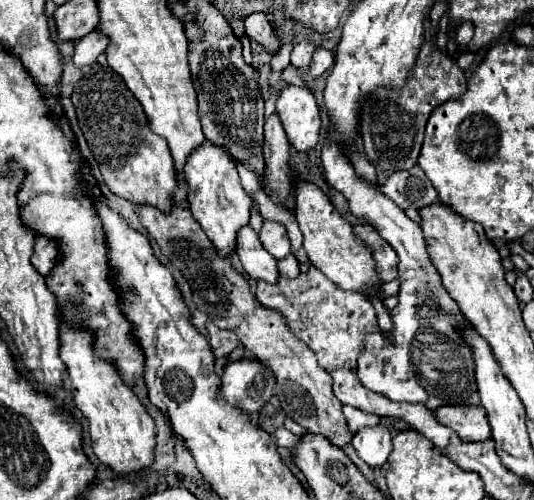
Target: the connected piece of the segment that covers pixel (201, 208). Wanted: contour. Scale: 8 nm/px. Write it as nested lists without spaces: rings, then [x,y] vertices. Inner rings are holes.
[[[204,142],[200,148],[196,148],[188,156],[184,172],[190,186],[190,192],[188,192],[190,212],[200,222],[202,230],[214,244],[216,252],[220,252],[220,256],[224,258],[230,258],[232,252],[236,250],[238,230],[248,224],[250,208],[252,208],[250,196],[240,186],[240,178],[238,178],[234,162],[220,146]]]

